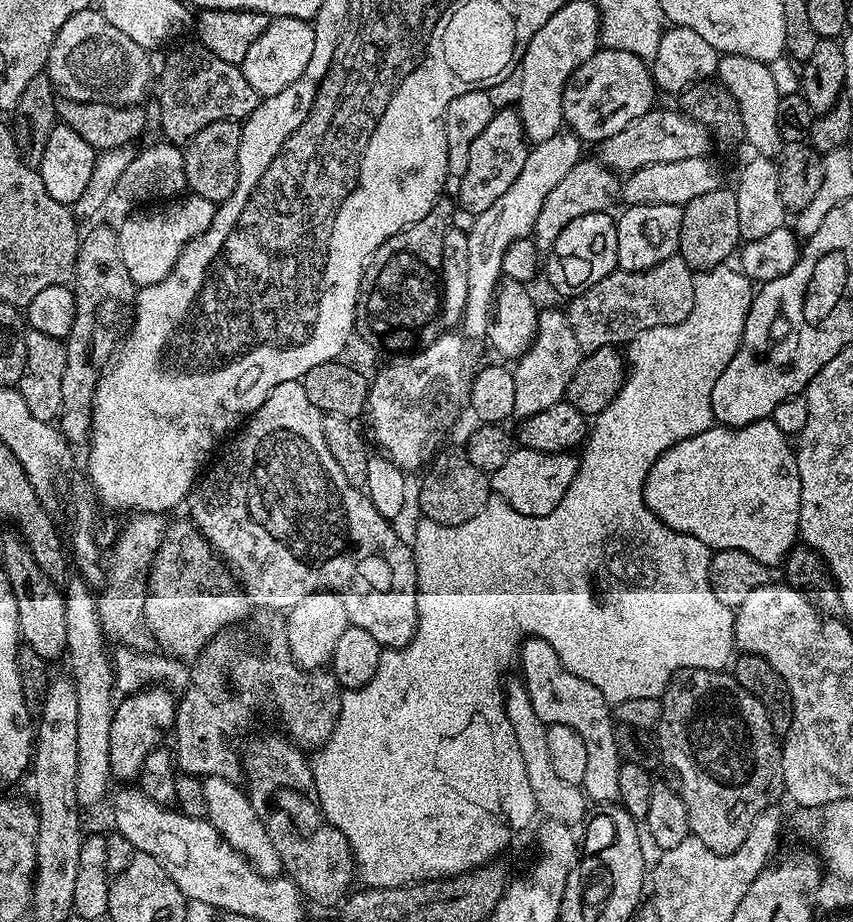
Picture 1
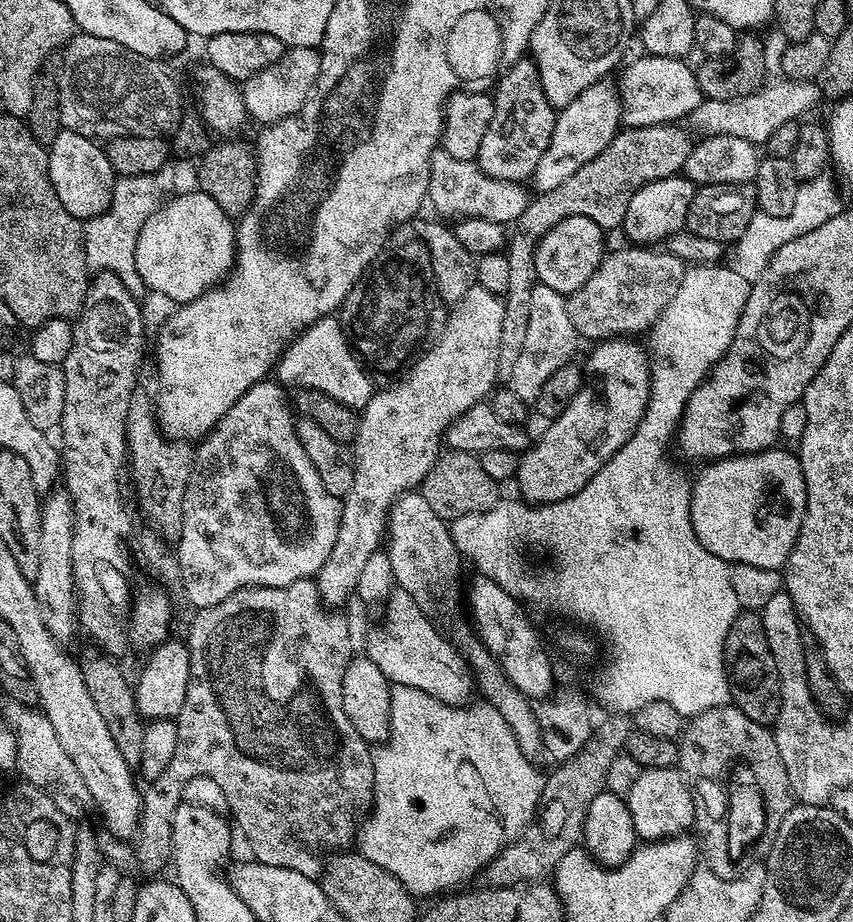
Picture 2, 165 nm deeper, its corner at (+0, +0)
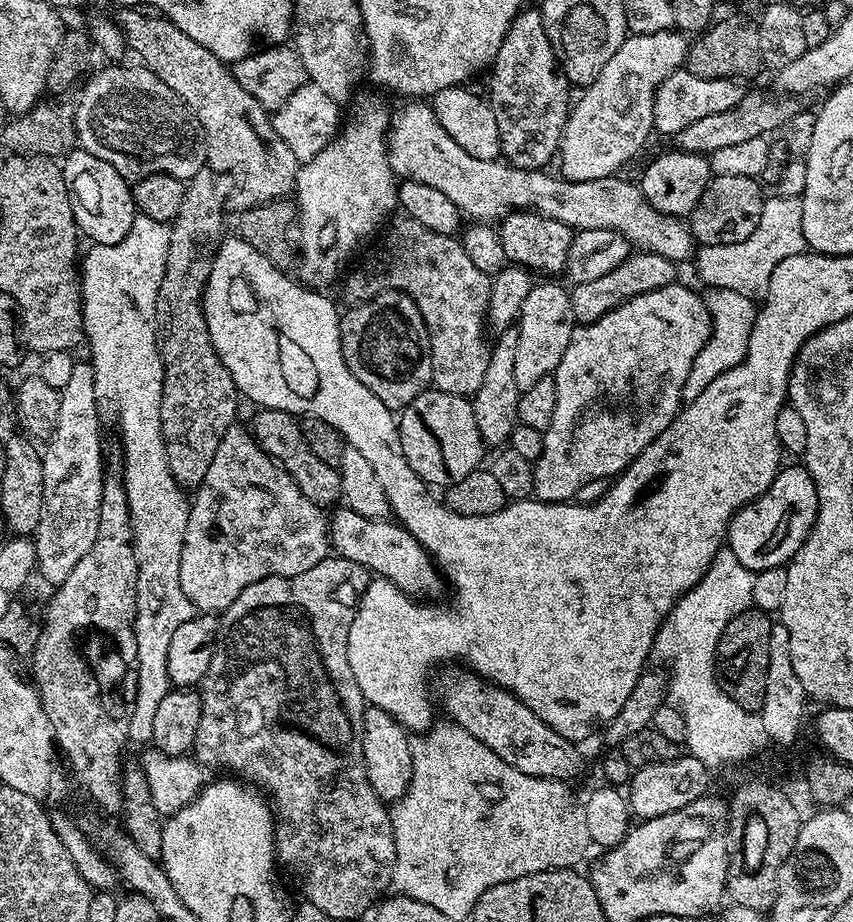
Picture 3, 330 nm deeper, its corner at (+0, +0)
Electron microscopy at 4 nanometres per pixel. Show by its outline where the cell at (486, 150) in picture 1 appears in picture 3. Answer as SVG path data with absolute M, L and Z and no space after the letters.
M525 7L523 12L516 15L506 38L502 38L502 46L498 50L496 61L492 63L490 75L492 75L490 103L494 110L494 118L498 122L503 159L513 168L547 169L551 160L553 163L560 146L560 138L564 135L564 124L570 111L570 99L568 100L570 85L550 46L550 38L544 29L539 7Z

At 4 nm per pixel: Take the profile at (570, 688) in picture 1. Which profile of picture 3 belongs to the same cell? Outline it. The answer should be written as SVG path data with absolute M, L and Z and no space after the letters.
M347 506L337 507L336 510L330 516L330 544L336 547L333 548L335 555L367 568L369 573L388 580L410 597L432 598L428 596L439 590L440 584L436 581L438 568L433 557L399 523L388 518L368 519Z

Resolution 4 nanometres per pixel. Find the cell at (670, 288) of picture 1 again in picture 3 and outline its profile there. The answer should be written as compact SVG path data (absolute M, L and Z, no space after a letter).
M645 250L633 251L620 265L614 267L608 274L604 274L602 278L575 285L571 289L573 321L577 325L589 324L602 318L604 314L614 310L618 305L625 304L630 298L677 283L676 268L678 264L675 260L667 260L654 252Z

